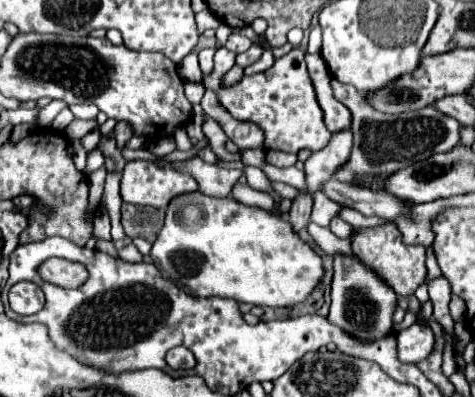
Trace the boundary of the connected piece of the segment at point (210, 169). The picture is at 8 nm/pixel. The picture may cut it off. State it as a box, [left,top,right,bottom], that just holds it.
[174,158,244,196]

